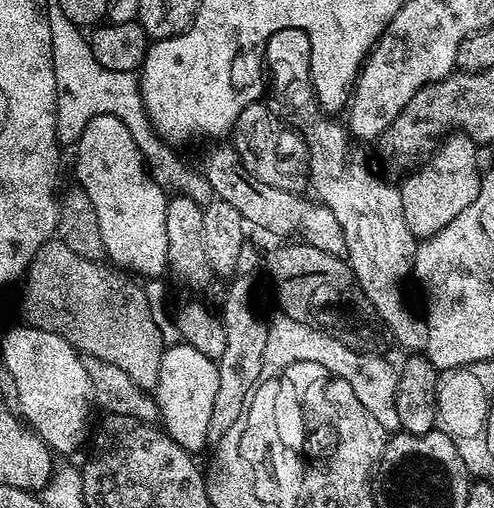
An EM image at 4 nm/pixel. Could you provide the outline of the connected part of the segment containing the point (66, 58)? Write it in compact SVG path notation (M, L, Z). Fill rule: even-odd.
M63 21L50 22L52 38L52 60L54 61L54 81L56 82L56 138L61 144L75 145L82 137L86 125L94 117L113 115L130 129L130 137L144 155L145 164L152 180L165 193L189 195L195 203L204 205L213 198L212 187L208 180L196 175L180 160L179 150L173 149L160 138L152 128L152 122L140 97L138 79L133 72L118 73L114 69L105 69L94 61L91 42L81 28Z

